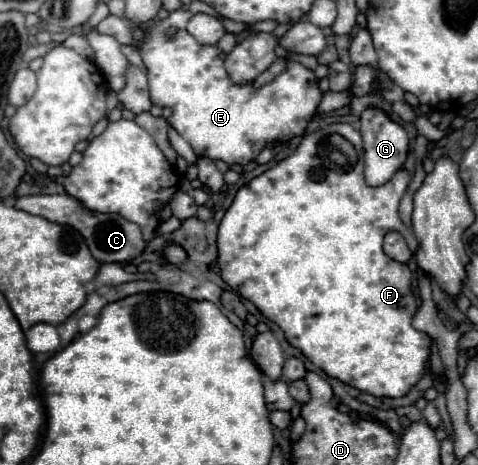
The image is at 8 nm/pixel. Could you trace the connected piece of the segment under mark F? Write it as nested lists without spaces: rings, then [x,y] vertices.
[[[307,134],[303,138],[303,142],[299,144],[299,148],[289,158],[281,160],[271,170],[267,170],[261,176],[253,178],[249,184],[245,184],[237,192],[233,204],[229,206],[229,210],[225,212],[225,216],[223,216],[221,224],[219,224],[219,238],[217,238],[219,258],[217,258],[217,264],[219,264],[219,270],[221,270],[221,278],[235,292],[239,292],[243,298],[253,302],[265,318],[273,320],[285,332],[287,342],[293,348],[301,350],[327,376],[337,378],[337,380],[353,386],[353,388],[357,388],[357,390],[363,390],[363,392],[379,396],[379,398],[405,396],[411,390],[411,386],[417,384],[417,380],[421,378],[421,374],[425,370],[425,364],[427,364],[427,358],[429,358],[429,348],[431,348],[431,338],[425,332],[419,332],[419,330],[415,330],[411,326],[411,318],[417,312],[417,300],[415,300],[415,296],[411,292],[411,280],[414,279],[414,274],[413,272],[411,274],[407,264],[395,262],[389,256],[385,256],[383,238],[391,230],[397,230],[397,232],[405,230],[403,222],[399,220],[397,208],[399,208],[401,196],[405,194],[405,190],[407,190],[407,186],[411,182],[411,174],[401,170],[401,172],[397,172],[393,176],[393,182],[371,188],[371,186],[367,186],[367,182],[363,178],[363,158],[361,158],[361,154],[359,154],[359,162],[355,164],[355,168],[351,172],[337,174],[337,172],[331,172],[331,170],[323,168],[315,152],[317,152],[317,140],[311,134]]]

